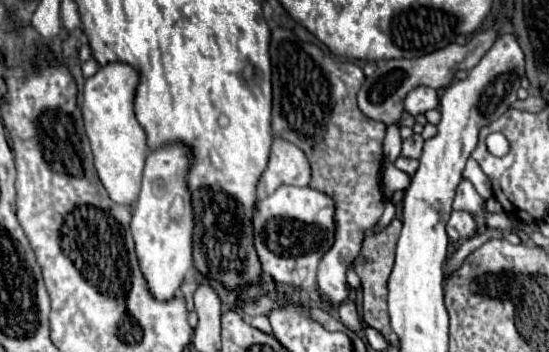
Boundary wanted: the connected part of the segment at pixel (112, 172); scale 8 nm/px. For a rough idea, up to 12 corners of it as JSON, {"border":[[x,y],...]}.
{"border":[[100,66],[84,86],[94,166],[118,204],[140,192],[140,72]]}

